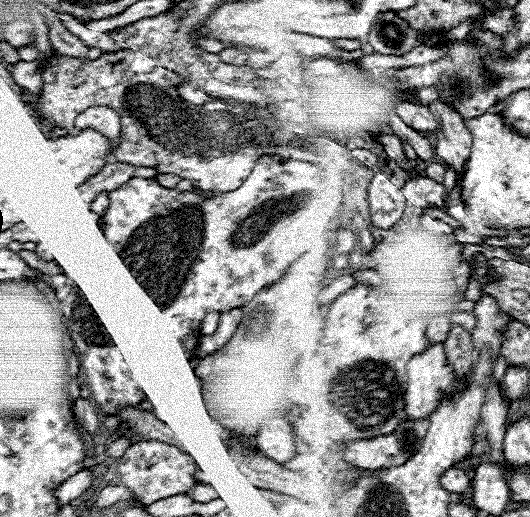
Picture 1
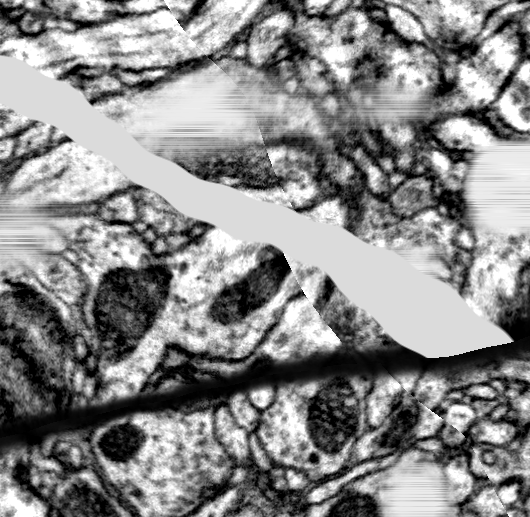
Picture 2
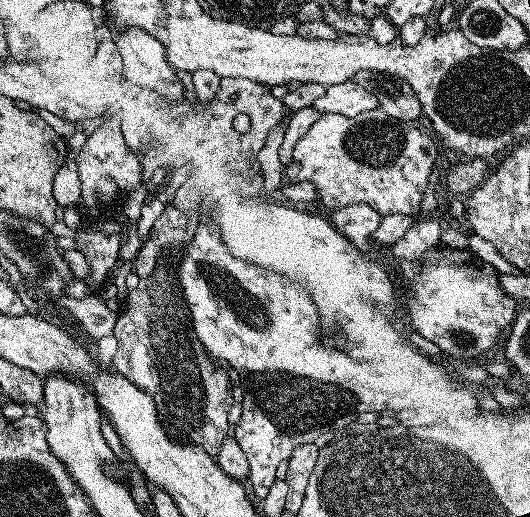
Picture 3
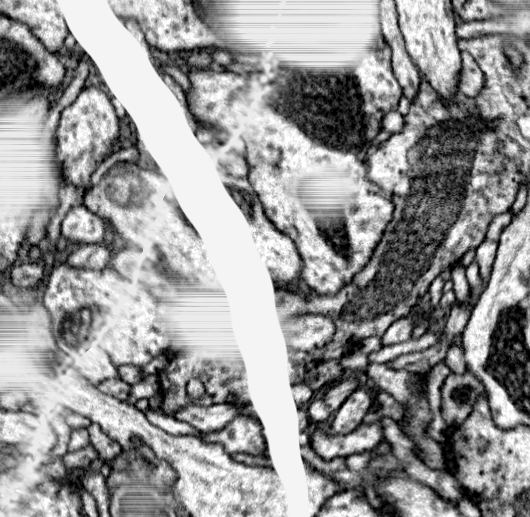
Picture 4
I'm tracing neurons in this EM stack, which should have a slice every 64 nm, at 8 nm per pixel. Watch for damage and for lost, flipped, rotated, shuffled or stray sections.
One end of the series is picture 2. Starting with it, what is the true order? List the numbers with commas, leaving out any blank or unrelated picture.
2, 3, 4, 1

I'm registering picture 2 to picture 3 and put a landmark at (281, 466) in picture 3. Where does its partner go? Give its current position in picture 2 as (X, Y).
(73, 258)

